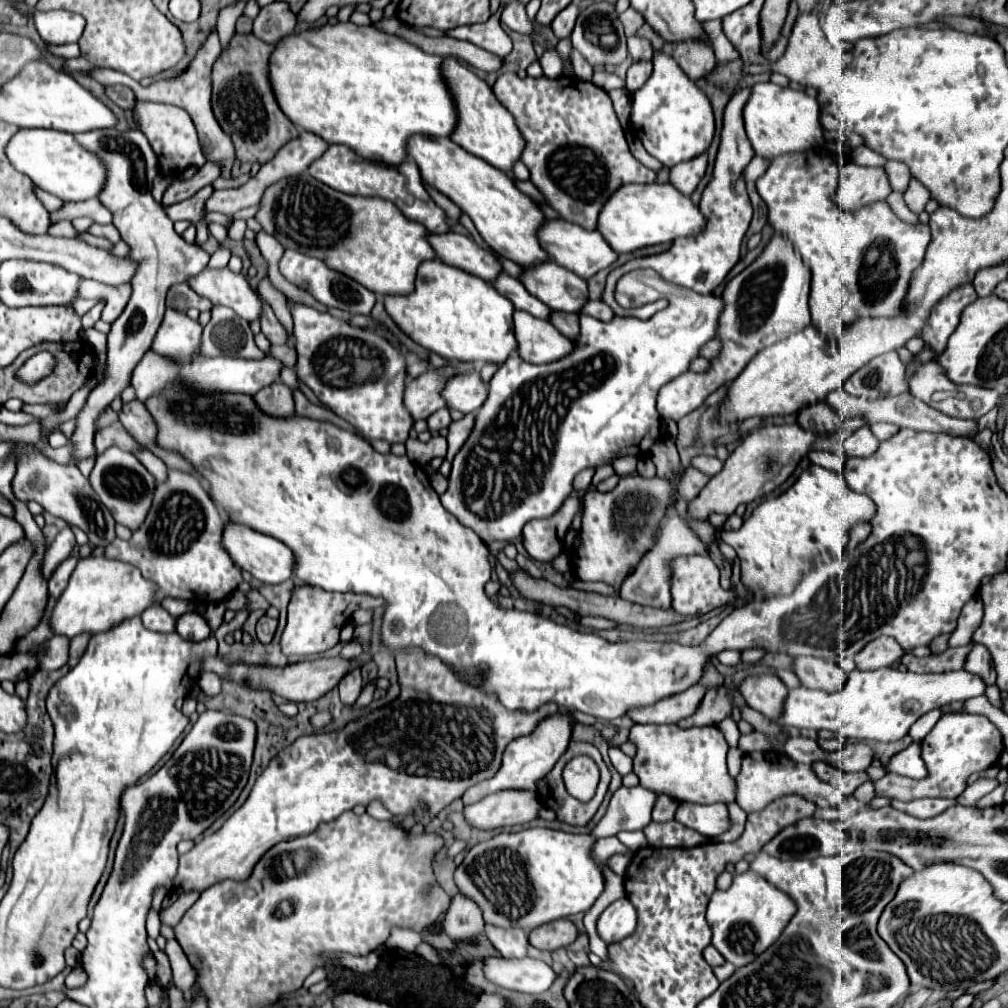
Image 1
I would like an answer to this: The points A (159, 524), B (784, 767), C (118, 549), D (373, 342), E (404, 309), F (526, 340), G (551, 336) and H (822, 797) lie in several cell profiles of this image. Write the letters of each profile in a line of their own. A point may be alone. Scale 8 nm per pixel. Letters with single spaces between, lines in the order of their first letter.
A C
B H
D
E
F G

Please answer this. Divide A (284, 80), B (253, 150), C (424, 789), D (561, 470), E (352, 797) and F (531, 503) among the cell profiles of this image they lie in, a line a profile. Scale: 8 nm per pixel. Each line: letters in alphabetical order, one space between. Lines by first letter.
A
B
C E
D F

